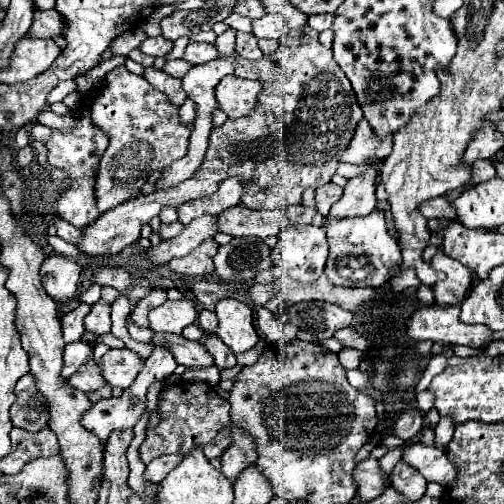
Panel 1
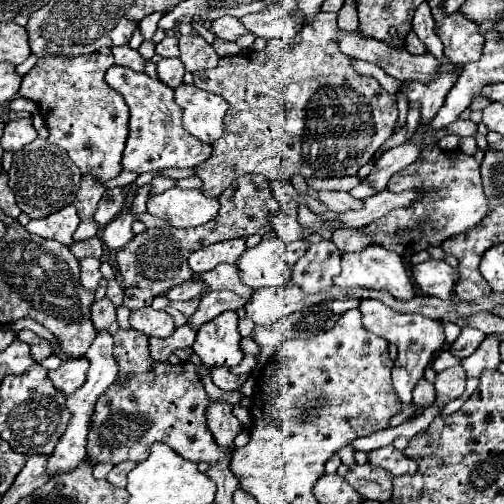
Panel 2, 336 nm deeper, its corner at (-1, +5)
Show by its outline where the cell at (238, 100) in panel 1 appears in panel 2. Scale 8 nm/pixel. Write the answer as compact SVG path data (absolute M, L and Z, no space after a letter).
M193 84L175 88L175 102L183 110L183 128L197 140L213 144L223 134L223 116L227 102L217 94L207 94Z

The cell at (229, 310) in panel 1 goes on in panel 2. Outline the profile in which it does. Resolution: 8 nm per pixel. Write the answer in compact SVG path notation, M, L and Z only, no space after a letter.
M225 312L197 330L197 338L191 348L205 368L231 368L243 360L239 342L241 334L237 330L237 312Z

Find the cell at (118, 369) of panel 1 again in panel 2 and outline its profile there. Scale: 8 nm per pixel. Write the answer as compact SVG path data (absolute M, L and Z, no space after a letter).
M85 358L67 360L57 370L49 372L47 378L53 382L53 386L57 386L57 390L61 390L61 394L71 394L85 382L87 368L89 362Z

